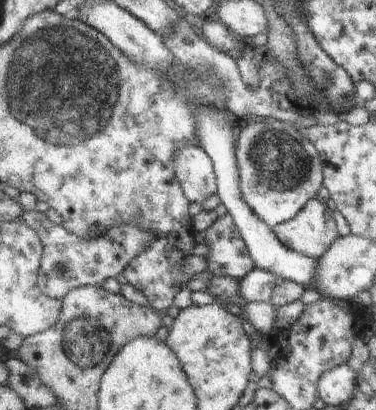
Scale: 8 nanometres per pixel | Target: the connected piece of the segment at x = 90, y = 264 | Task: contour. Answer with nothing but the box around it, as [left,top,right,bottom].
[19,210,154,300]

